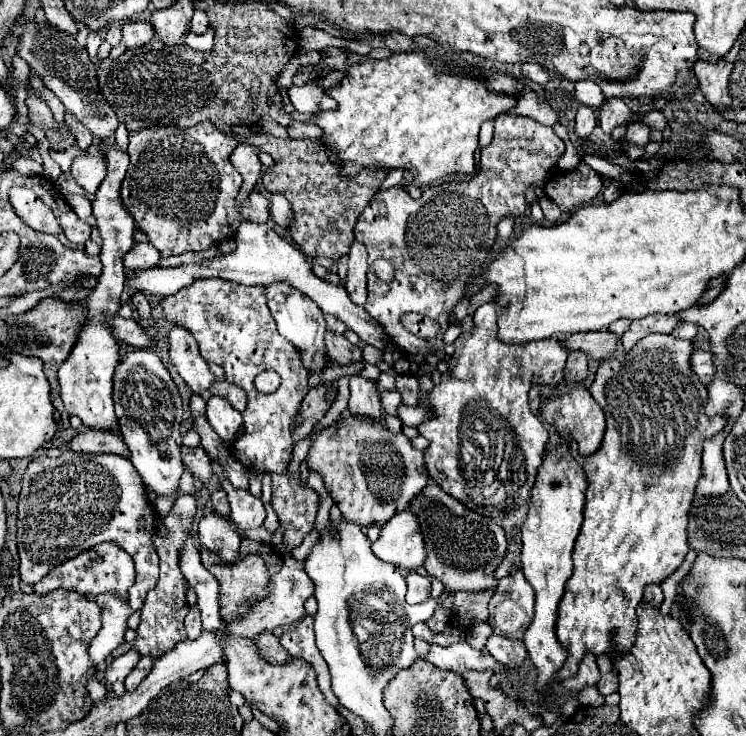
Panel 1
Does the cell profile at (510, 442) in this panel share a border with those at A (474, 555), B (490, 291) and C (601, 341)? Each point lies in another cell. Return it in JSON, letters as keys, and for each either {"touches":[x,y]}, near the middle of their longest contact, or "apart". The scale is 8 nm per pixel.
{"A":{"touches":[461,501]},"B":{"touches":[482,304]},"C":{"touches":[565,345]}}

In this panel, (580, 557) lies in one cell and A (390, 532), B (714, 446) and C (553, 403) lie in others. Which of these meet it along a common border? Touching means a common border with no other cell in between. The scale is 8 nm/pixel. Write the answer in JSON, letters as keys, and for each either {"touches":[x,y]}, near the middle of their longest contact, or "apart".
{"A":"apart","B":{"touches":[701,456]},"C":{"touches":[604,430]}}

